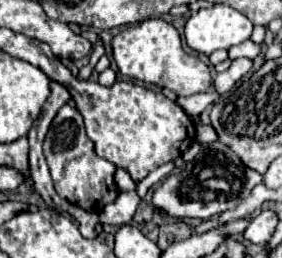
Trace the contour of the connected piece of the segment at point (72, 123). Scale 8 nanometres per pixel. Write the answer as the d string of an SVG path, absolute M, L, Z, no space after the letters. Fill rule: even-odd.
M71 103L63 105L57 117L53 119L43 143L43 155L47 159L47 165L55 183L55 191L69 203L79 205L91 213L101 213L105 205L117 199L119 187L115 183L115 165L95 155L95 145L85 133L83 117Z

